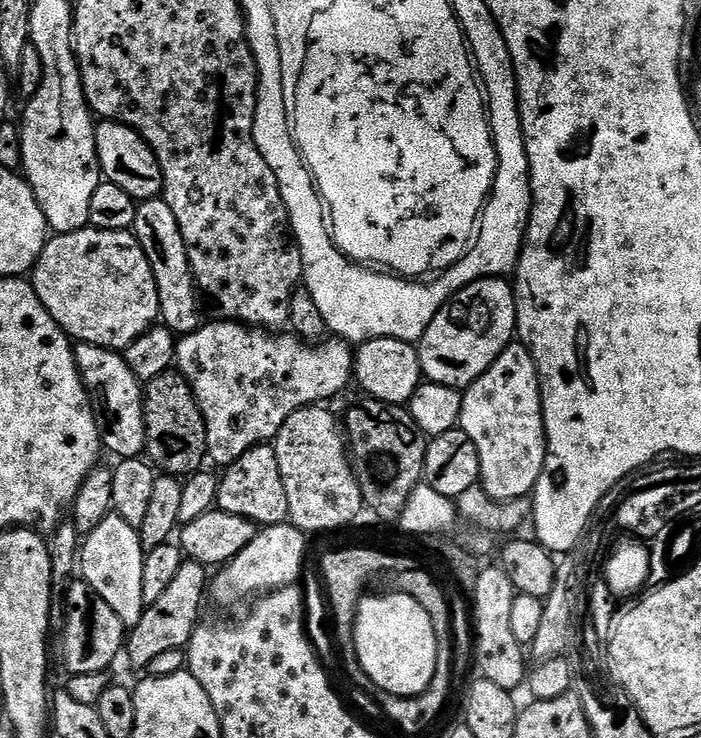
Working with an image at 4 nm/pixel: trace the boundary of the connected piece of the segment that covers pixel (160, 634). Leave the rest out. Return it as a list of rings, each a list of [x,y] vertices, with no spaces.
[[[185,560],[174,574],[173,581],[170,582],[165,593],[158,598],[157,602],[145,607],[145,612],[138,622],[138,626],[129,631],[125,641],[125,653],[131,664],[147,669],[154,658],[158,658],[163,651],[174,649],[185,649],[193,633],[197,631],[197,622],[200,618],[202,600],[206,598],[208,590],[209,575],[207,567],[196,560]]]

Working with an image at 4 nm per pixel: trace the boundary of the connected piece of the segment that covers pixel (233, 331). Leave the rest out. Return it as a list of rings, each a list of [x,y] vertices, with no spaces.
[[[223,318],[215,322],[217,324],[201,323],[194,331],[183,333],[176,341],[174,361],[178,371],[190,382],[192,393],[204,415],[208,431],[208,460],[211,463],[227,466],[242,458],[246,450],[275,441],[290,414],[299,408],[328,401],[347,389],[353,381],[355,355],[347,341],[330,338],[312,345],[290,332],[273,334]]]

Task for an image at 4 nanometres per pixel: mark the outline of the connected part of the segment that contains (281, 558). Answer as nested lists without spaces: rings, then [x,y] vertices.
[[[290,522],[270,524],[261,527],[256,537],[231,562],[223,565],[220,572],[211,577],[210,600],[220,608],[232,608],[243,600],[255,601],[257,598],[276,592],[280,588],[290,588],[297,583],[300,571],[304,568],[304,551],[308,544],[305,533],[295,528]]]

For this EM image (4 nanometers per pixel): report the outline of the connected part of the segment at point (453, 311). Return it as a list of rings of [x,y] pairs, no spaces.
[[[481,278],[472,284],[466,285],[461,292],[451,296],[449,300],[442,306],[442,310],[438,310],[438,314],[434,314],[434,322],[430,322],[430,326],[426,326],[426,334],[418,341],[418,351],[420,354],[420,370],[425,381],[433,384],[441,384],[442,386],[450,386],[451,388],[465,389],[471,386],[478,377],[480,377],[487,368],[494,362],[494,358],[498,358],[498,354],[502,354],[502,350],[506,350],[506,346],[513,343],[516,336],[516,293],[513,285],[504,278]]]

